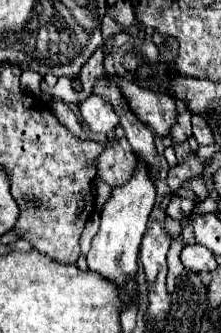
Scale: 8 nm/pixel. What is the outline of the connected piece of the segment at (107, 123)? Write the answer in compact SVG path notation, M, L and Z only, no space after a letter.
M89 95L85 101L79 103L79 117L89 125L91 131L103 135L107 135L119 125L119 115L115 115L111 103L107 103L99 95Z

